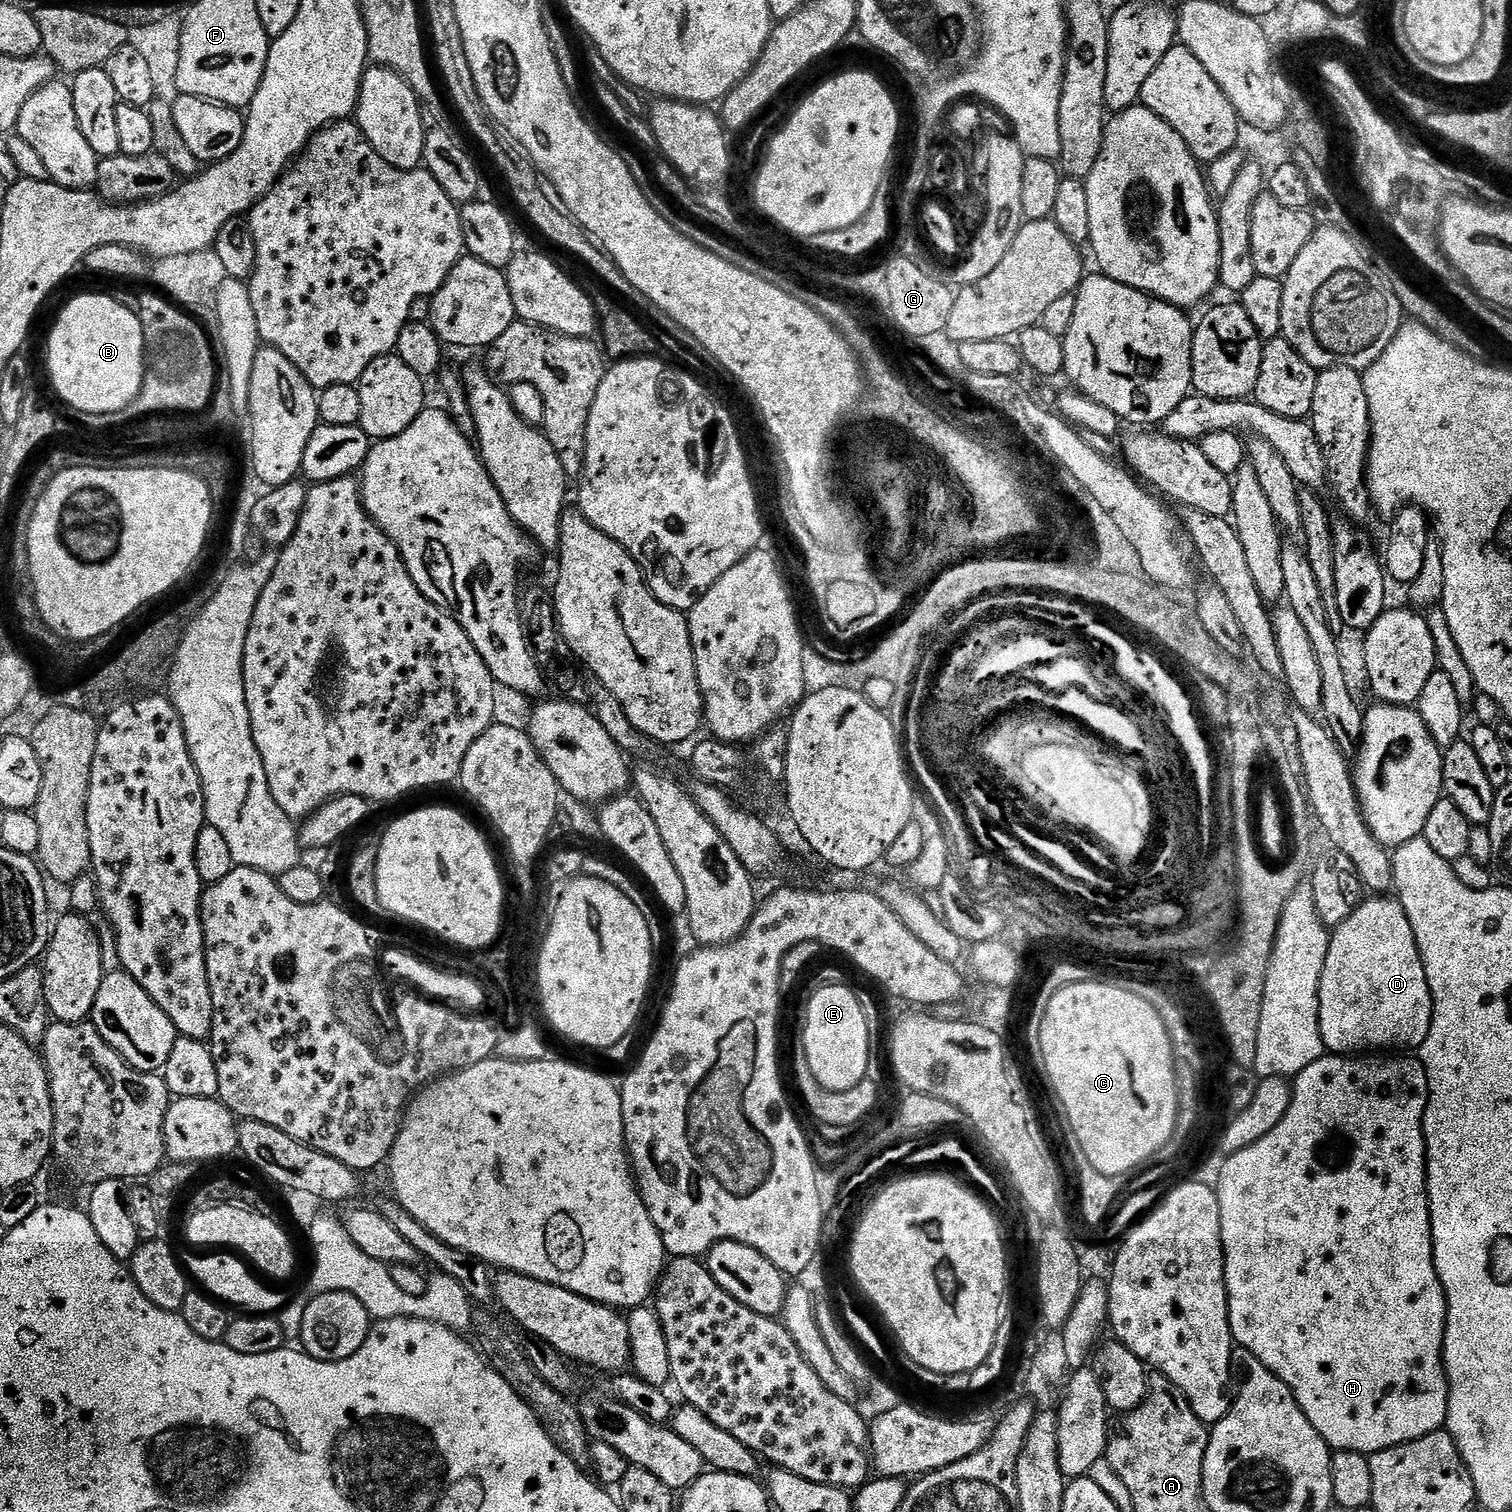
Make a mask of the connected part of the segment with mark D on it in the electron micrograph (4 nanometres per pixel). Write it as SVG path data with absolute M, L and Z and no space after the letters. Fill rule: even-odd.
M1380 894L1374 900L1365 899L1346 918L1346 922L1339 924L1331 933L1329 942L1329 953L1326 954L1325 968L1322 970L1320 982L1320 1028L1322 1042L1325 1049L1332 1054L1380 1054L1383 1048L1392 1048L1388 1050L1418 1050L1426 1042L1430 1034L1432 1025L1432 995L1430 994L1430 982L1426 982L1426 970L1422 966L1420 951L1414 938L1414 930L1410 926L1410 918L1406 918L1404 907L1401 906L1399 899L1391 898Z

